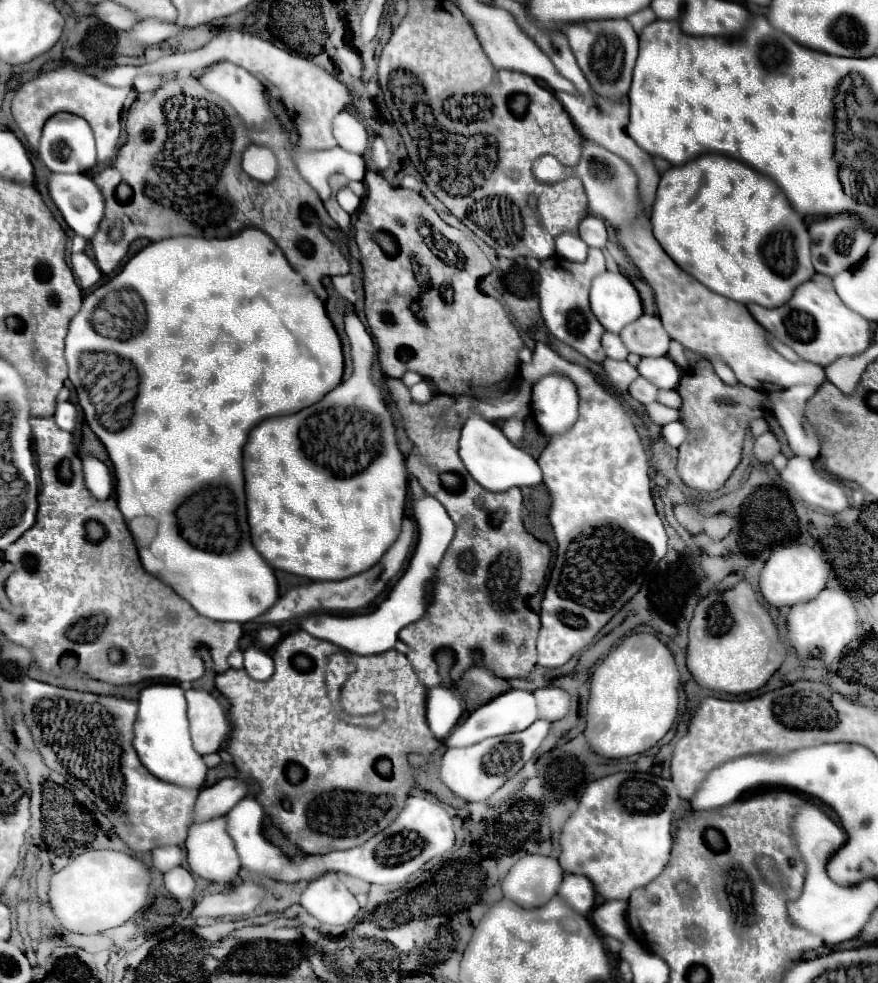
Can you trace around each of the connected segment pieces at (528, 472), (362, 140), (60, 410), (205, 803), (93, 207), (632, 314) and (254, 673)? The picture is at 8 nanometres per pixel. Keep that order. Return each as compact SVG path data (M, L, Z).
M471 415L461 429L459 457L469 471L469 475L487 491L507 491L511 487L531 487L541 483L541 469L537 461L521 447L513 445L499 425L485 421L479 415Z
M343 111L333 119L333 135L337 145L349 153L363 155L369 145L369 133L365 125L351 113Z
M69 401L57 403L55 413L53 413L53 419L55 419L55 423L57 423L61 429L73 431L73 429L75 429L75 417L77 417L77 411L75 411L75 407L73 407Z
M221 779L219 783L201 789L195 801L195 823L223 817L237 801L245 797L245 793L247 785L239 779Z
M59 175L47 177L47 189L61 211L65 223L81 237L91 239L103 217L103 197L89 175Z
M605 271L591 283L589 303L593 315L605 327L605 331L619 333L627 323L643 315L641 299L631 281L621 273Z
M251 645L249 649L245 649L243 655L245 655L245 671L249 673L249 677L257 681L267 681L273 675L275 663L265 649Z

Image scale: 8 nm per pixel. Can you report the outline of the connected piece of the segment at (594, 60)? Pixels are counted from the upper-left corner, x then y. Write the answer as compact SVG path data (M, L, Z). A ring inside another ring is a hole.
M605 19L605 21L589 21L589 23L573 23L565 25L565 35L573 49L579 69L585 79L591 83L591 89L597 95L603 95L611 101L621 101L629 95L631 75L637 61L639 39L629 21L625 19Z

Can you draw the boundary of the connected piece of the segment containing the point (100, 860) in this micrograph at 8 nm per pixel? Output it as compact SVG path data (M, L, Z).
M85 851L51 875L49 905L61 927L73 933L93 935L123 925L145 907L149 903L149 881L147 867L127 853Z

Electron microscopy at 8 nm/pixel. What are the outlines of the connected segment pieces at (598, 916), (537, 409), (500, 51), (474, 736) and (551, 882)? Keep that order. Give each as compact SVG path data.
M605 901L593 911L593 923L609 937L629 941L629 929L625 923L627 901Z
M547 375L533 385L531 409L545 441L569 431L577 419L577 389L563 375Z
M455 1L457 7L463 11L463 15L469 19L483 51L489 55L489 59L493 61L493 65L497 69L511 69L511 71L521 71L521 73L527 73L531 77L539 77L543 81L549 83L549 87L553 91L569 91L569 93L575 93L575 87L563 79L555 67L551 65L549 57L517 27L515 19L503 11L503 9L497 9L497 7L491 7L491 5L485 5L485 3L479 3L479 1Z
M511 689L507 693L497 695L495 699L491 699L489 703L481 705L479 709L475 709L465 723L457 725L451 735L443 741L445 747L469 747L475 745L487 737L497 737L497 735L507 735L507 733L515 733L515 731L523 731L527 729L533 721L537 719L537 707L535 707L535 697L529 691L517 691Z
M525 855L503 879L503 895L519 907L539 907L557 893L563 869L557 859Z

